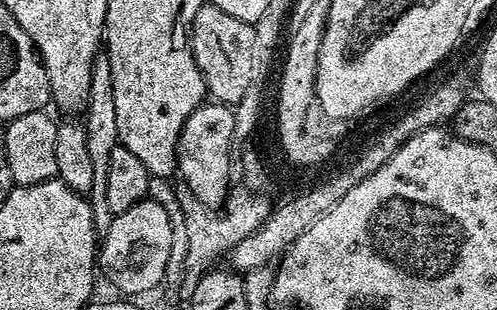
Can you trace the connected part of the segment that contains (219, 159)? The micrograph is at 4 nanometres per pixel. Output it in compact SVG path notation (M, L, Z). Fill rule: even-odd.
M203 102L184 122L178 135L176 172L181 183L196 194L208 210L218 210L230 192L228 180L228 144L232 139L233 107L217 102Z

